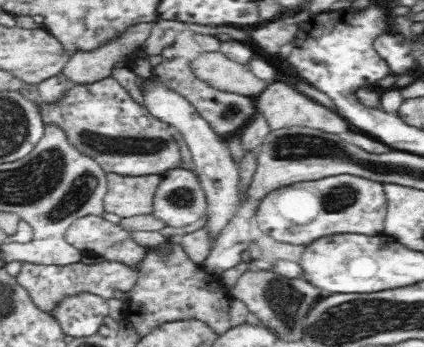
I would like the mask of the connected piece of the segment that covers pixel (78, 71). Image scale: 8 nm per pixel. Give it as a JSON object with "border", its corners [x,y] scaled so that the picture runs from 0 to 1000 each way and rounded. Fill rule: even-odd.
{"border":[[[363,63],[328,66],[302,84],[304,95],[285,98],[243,135],[203,150],[177,150],[160,167],[149,216],[175,245],[205,245],[255,225],[267,210],[264,190],[295,176],[311,153],[311,135],[333,135],[356,101]]]}

